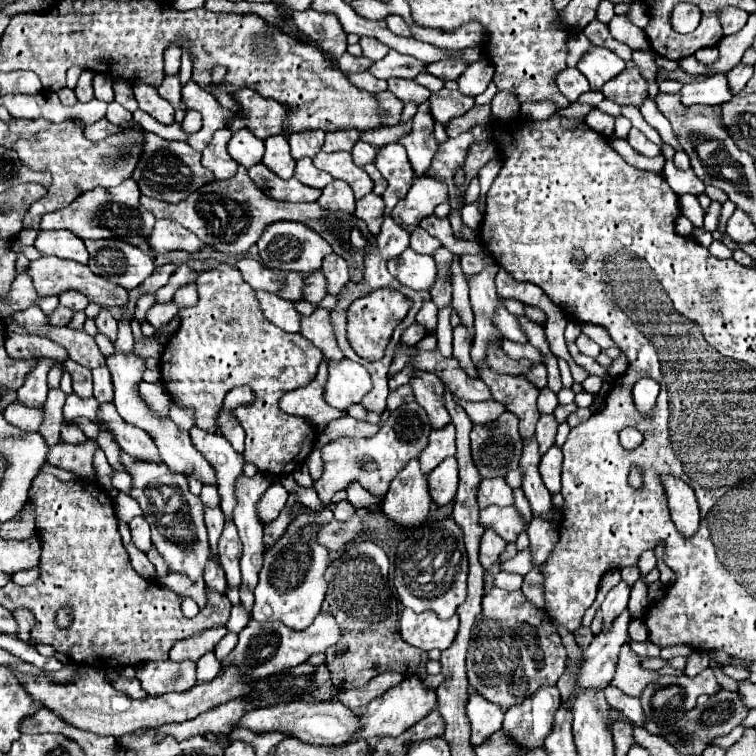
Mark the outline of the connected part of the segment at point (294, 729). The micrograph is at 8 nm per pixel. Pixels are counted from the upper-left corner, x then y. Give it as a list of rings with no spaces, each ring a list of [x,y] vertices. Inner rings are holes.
[[[282,702],[278,706],[266,706],[258,708],[254,712],[248,712],[240,720],[242,728],[248,728],[256,734],[262,732],[288,732],[290,736],[306,742],[306,744],[318,744],[318,746],[340,746],[348,742],[350,734],[358,730],[358,714],[344,706],[342,702]]]

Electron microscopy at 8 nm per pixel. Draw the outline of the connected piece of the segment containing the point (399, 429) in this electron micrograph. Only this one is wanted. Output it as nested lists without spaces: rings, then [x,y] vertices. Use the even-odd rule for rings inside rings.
[[[404,402],[400,404],[386,422],[382,422],[380,430],[372,438],[340,438],[322,448],[322,460],[324,460],[324,474],[320,480],[314,482],[314,488],[324,504],[330,504],[330,498],[338,490],[346,490],[348,484],[360,482],[364,490],[368,490],[374,496],[384,498],[386,490],[392,482],[392,478],[410,462],[410,458],[418,458],[428,442],[432,426],[430,420],[418,402]]]

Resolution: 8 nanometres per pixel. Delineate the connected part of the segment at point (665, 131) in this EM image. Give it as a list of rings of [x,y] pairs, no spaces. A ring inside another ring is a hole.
[[[650,96],[646,98],[646,102],[642,102],[640,112],[642,112],[644,120],[660,134],[660,138],[662,138],[666,144],[670,144],[674,150],[682,150],[682,148],[678,146],[678,140],[676,140],[672,128],[670,128],[670,122],[666,122],[666,118],[660,114],[660,110],[656,108],[656,104],[654,104],[654,100],[652,100]]]

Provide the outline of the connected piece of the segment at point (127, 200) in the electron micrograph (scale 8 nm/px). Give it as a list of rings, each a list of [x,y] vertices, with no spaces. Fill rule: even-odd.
[[[132,178],[124,180],[116,188],[96,188],[80,198],[76,198],[68,208],[56,210],[52,214],[42,216],[42,230],[70,230],[82,240],[100,240],[100,238],[116,238],[124,240],[132,246],[138,246],[142,250],[148,250],[148,238],[150,230],[154,228],[154,214],[148,212],[140,202],[140,190]]]

